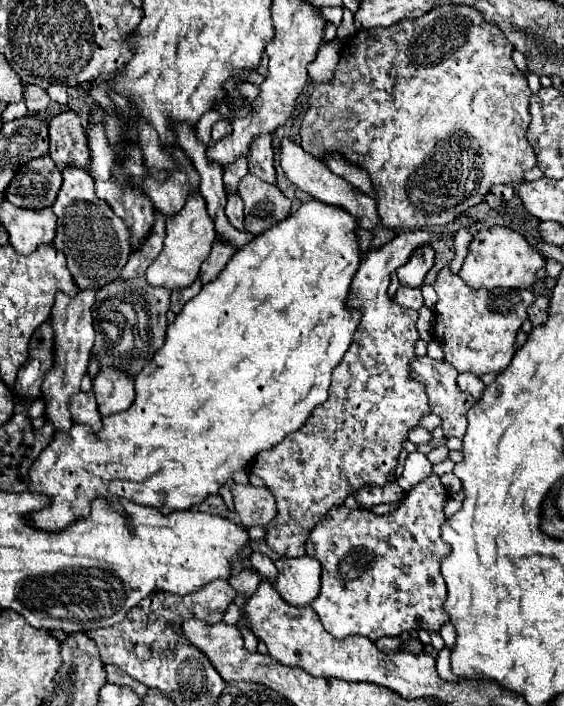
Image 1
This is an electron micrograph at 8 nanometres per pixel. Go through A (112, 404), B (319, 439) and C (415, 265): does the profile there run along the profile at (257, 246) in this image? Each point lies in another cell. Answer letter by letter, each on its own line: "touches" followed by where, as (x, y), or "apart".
A: touches (129, 405)
B: touches (332, 370)
C: apart

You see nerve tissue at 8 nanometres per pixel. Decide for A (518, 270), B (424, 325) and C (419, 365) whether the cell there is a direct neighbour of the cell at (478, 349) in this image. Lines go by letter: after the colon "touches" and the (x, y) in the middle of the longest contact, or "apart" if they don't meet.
A: touches (490, 288)
B: touches (433, 324)
C: touches (452, 365)

